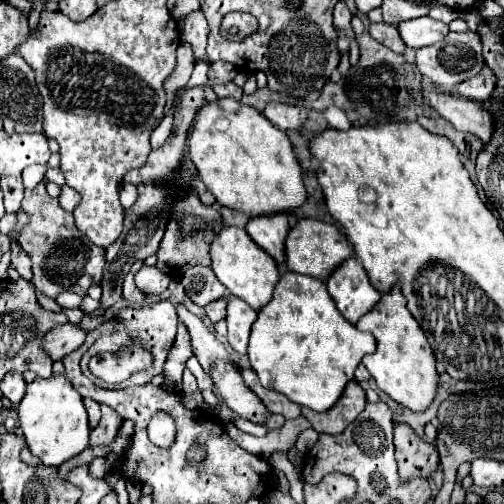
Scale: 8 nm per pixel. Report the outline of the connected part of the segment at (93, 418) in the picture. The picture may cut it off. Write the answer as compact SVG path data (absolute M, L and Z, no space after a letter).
M84 398L84 406L86 406L88 418L90 418L90 428L96 428L100 422L100 404L94 402L92 398Z

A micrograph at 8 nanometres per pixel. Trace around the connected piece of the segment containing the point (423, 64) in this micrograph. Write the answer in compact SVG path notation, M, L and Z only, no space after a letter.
M448 32L440 42L416 50L416 66L424 78L438 86L454 88L462 80L468 80L480 72L484 66L482 58L482 38L478 32Z

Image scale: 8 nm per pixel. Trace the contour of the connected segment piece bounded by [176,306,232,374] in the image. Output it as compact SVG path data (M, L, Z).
M178 306L178 318L186 324L190 338L192 338L192 352L198 358L200 366L204 368L206 374L212 372L214 362L216 360L224 360L224 362L232 362L226 346L216 338L216 334L212 334L198 316L194 316L192 312L188 312L184 306Z

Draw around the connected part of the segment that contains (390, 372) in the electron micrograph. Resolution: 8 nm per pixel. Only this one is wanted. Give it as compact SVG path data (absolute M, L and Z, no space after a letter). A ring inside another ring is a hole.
M392 286L390 292L382 294L376 306L368 314L364 314L356 322L356 326L372 332L376 338L376 352L364 356L362 364L368 368L378 388L384 390L392 400L400 402L402 406L414 412L426 410L438 386L436 358L432 354L432 348L428 346L426 334L414 320L414 316L408 312L404 296L400 294L398 286Z

